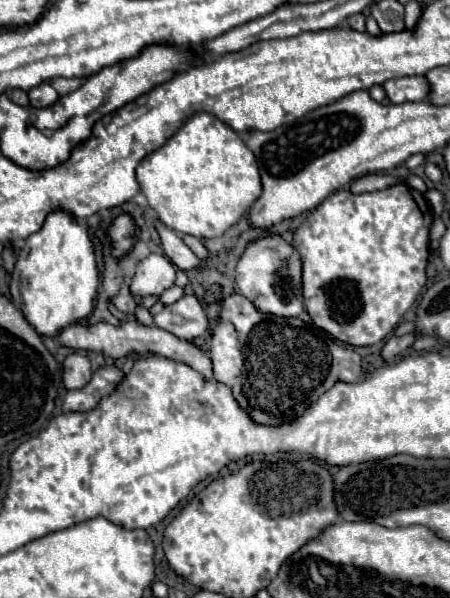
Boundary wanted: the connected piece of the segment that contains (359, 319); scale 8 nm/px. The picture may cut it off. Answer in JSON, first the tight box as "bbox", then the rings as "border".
{"bbox":[292,183,434,347],"border":[[[396,183],[390,189],[380,189],[378,193],[350,193],[350,189],[340,189],[334,195],[330,195],[326,201],[322,201],[308,217],[306,221],[302,221],[302,225],[294,231],[294,239],[292,245],[294,249],[298,249],[300,257],[302,257],[302,297],[304,297],[304,309],[308,311],[308,315],[312,317],[314,325],[324,329],[326,333],[330,333],[334,339],[352,345],[352,347],[364,347],[364,345],[374,345],[378,341],[382,341],[386,335],[390,335],[394,331],[394,327],[398,325],[398,321],[402,319],[402,315],[416,303],[418,295],[422,293],[422,289],[426,287],[426,261],[428,261],[428,233],[430,233],[430,225],[434,221],[434,213],[426,201],[426,197],[412,189],[406,183]]]}

